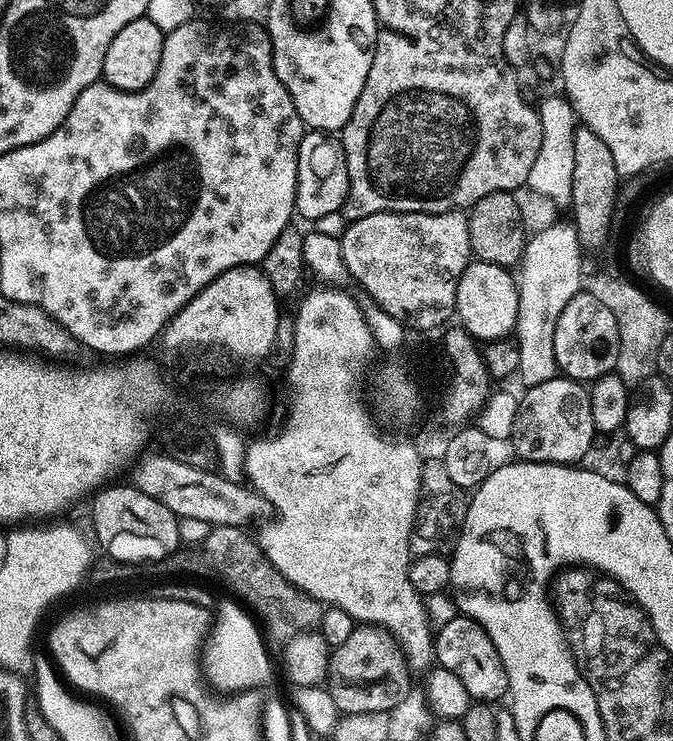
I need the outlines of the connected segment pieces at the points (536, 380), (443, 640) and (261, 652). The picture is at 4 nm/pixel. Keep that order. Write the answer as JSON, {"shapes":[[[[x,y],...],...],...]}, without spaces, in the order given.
{"shapes":[[[[557,222],[548,227],[541,227],[535,234],[537,236],[533,240],[531,237],[524,245],[524,258],[518,268],[520,293],[514,339],[518,346],[518,380],[521,380],[524,386],[541,384],[552,380],[558,374],[554,358],[554,330],[570,298],[574,298],[582,290],[582,241],[575,223]]],[[[456,614],[453,620],[439,625],[434,636],[436,649],[435,663],[454,674],[476,702],[497,702],[508,696],[508,679],[502,666],[502,658],[498,658],[498,650],[494,642],[490,642],[490,634],[478,622],[469,616]]],[[[221,603],[215,613],[214,625],[202,653],[202,668],[211,685],[218,687],[215,689],[235,694],[243,690],[259,689],[259,684],[266,683],[272,672],[272,660],[264,645],[265,633],[251,611],[239,603],[231,603]]]]}

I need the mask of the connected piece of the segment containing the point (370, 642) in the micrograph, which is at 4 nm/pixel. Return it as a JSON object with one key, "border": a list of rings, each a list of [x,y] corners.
{"border":[[[358,626],[342,646],[335,648],[328,667],[326,687],[341,714],[399,709],[411,686],[408,661],[400,645],[384,628]]]}

